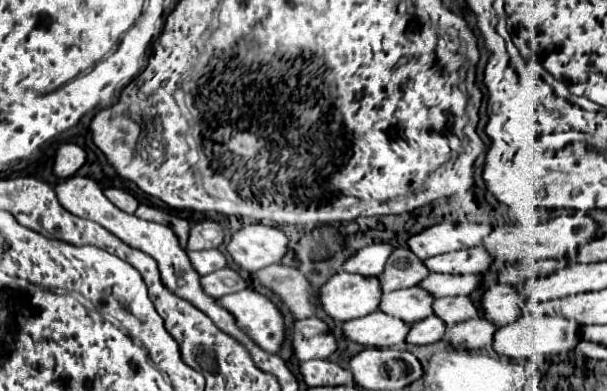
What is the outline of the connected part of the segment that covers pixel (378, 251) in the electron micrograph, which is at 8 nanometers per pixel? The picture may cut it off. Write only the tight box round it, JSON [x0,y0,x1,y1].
[340,243,394,275]

